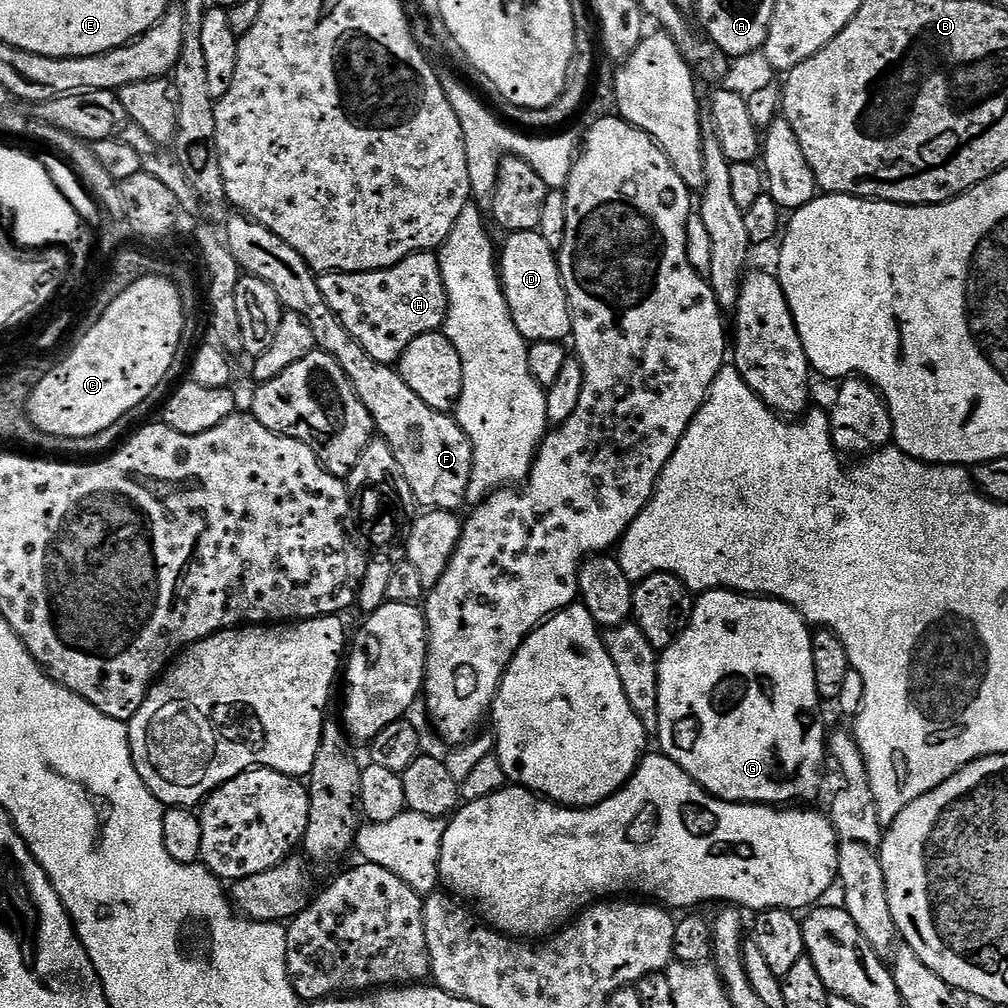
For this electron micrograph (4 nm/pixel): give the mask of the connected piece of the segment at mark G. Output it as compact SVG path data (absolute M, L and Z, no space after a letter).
M717 590L702 592L695 597L692 617L684 633L668 648L659 653L658 670L658 730L659 751L669 756L696 784L702 785L711 796L729 800L735 804L771 804L788 806L793 802L812 802L820 788L820 775L824 772L826 760L826 731L820 721L816 707L822 704L818 690L814 686L814 654L812 653L812 632L807 620L794 611L786 602L773 600L767 596L749 596L742 592Z

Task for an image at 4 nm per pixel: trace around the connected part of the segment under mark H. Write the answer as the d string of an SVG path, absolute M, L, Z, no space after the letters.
M435 251L416 252L398 262L392 268L383 268L377 272L325 272L319 277L322 298L338 314L342 326L350 330L350 338L374 358L379 364L399 365L402 354L414 338L443 329L444 319L448 317L448 295L442 282L440 258Z

